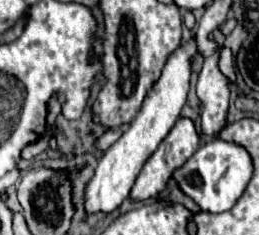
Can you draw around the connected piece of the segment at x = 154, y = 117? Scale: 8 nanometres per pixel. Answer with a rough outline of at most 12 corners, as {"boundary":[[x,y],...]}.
{"boundary":[[195,37],[165,61],[129,129],[103,153],[87,211],[111,213],[187,101]]}

